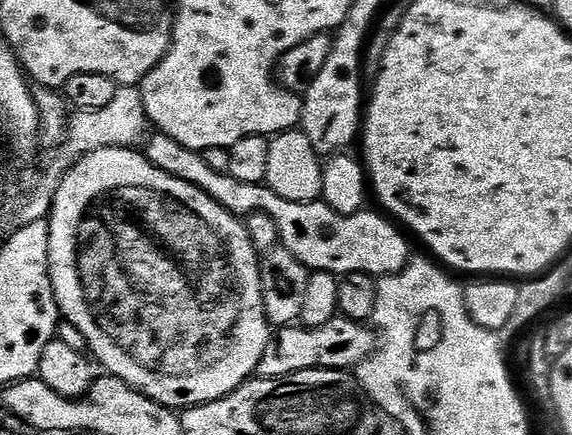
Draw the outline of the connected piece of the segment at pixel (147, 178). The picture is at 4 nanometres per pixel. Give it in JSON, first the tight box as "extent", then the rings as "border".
{"extent":[50,147,272,409],"border":[[[105,147],[82,156],[58,181],[56,197],[50,210],[50,276],[52,289],[58,302],[58,310],[65,322],[76,325],[90,346],[89,354],[99,364],[107,367],[109,374],[123,379],[139,395],[147,395],[155,403],[162,403],[171,409],[185,409],[204,405],[232,393],[257,372],[260,357],[272,334],[272,324],[266,318],[262,282],[260,281],[260,253],[252,245],[245,222],[221,207],[208,193],[180,181],[164,169],[156,169],[146,160],[141,150],[128,147]]]}

